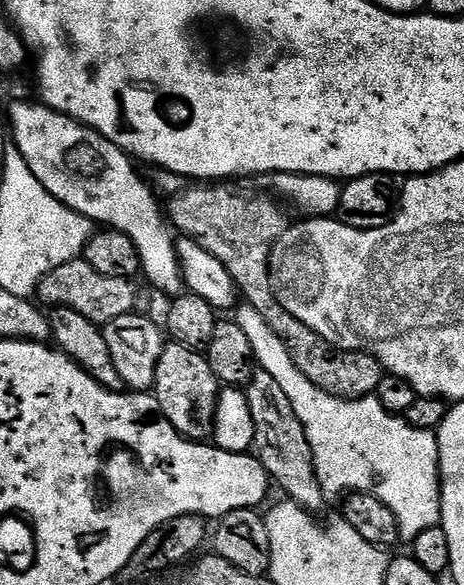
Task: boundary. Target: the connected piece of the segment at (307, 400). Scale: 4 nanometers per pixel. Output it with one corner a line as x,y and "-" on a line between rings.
246,301
238,304
233,318
249,336
256,364
265,373
269,373
269,377
275,378
285,397
289,397
289,405
293,405
293,413
297,413
297,421
301,421
309,437
309,445
315,458
315,472
324,492
331,493
331,490
335,490
376,495
397,517
399,534
407,541
414,540
417,533
425,533
425,529
440,526
439,440
436,432
417,429
409,425
406,418
390,415
385,405
381,405
381,401
374,397
342,399
317,389
317,385
313,385
313,381
309,381
309,377
305,377
305,373
301,373
301,369
293,365
293,357
287,354
287,345
281,341
281,337
277,337
277,333
273,333
273,329
269,329
269,321
265,321
265,317
261,317
261,313
257,313
257,309
253,309
253,305

